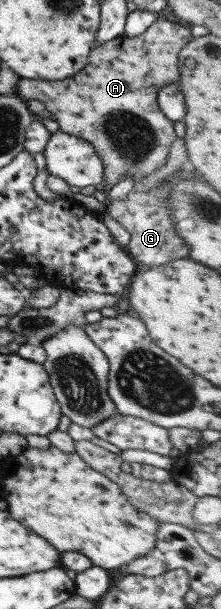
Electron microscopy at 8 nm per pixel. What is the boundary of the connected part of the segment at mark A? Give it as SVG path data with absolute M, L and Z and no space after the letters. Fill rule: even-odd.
M160 17L137 37L119 36L102 43L98 49L91 49L86 67L74 76L59 81L20 79L16 93L27 104L31 100L40 102L46 111L54 115L54 121L61 132L90 142L103 165L104 179L99 188L106 192L126 176L135 183L166 163L171 143L174 141L174 131L172 122L162 115L158 108L157 93L166 84L178 81L177 55L190 39L192 37L187 24Z

